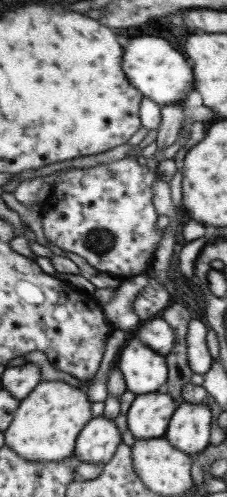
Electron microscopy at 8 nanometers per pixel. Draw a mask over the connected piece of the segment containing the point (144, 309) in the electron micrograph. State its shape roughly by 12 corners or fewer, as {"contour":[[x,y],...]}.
{"contour":[[148,274],[148,285],[132,300],[140,322],[170,304],[166,288]]}

